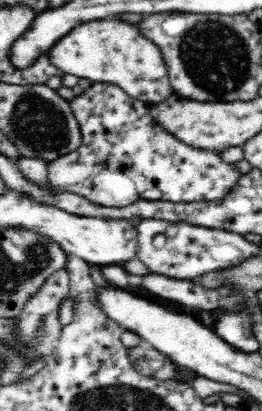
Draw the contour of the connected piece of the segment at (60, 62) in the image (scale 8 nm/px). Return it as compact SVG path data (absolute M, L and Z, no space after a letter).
M106 18L82 23L58 39L47 54L52 65L65 76L71 74L92 82L117 85L147 104L161 103L175 93L161 50L136 25L123 20Z

